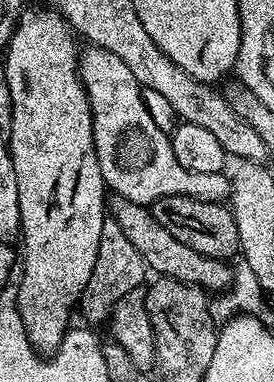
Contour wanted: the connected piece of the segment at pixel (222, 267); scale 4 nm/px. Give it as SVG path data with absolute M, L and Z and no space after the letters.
M111 195L108 200L108 216L109 219L116 221L124 236L142 255L143 262L151 273L154 272L158 276L171 276L174 280L185 284L194 284L198 288L205 288L210 294L218 291L221 293L230 288L231 265L225 260L208 258L196 250L192 250L192 246L172 238L172 234L168 234L168 230L164 230L164 226L160 226L160 222L156 222L156 218L152 218L147 205L137 204L123 196Z

